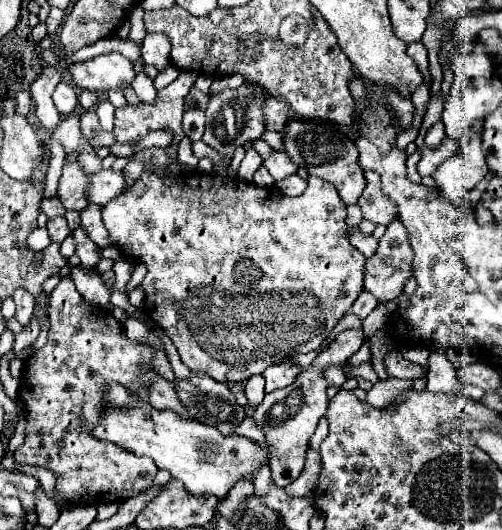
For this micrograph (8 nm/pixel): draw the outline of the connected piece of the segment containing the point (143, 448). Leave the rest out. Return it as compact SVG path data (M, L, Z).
M107 383L103 399L103 413L91 433L137 457L145 455L153 459L159 469L165 469L171 477L183 481L185 489L193 495L211 493L217 499L223 499L239 479L253 479L253 473L269 459L265 447L235 433L221 435L215 427L199 423L197 419L185 419L175 411L157 411L149 401L139 399L139 395L133 395L119 383Z

